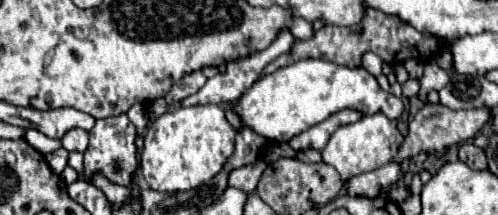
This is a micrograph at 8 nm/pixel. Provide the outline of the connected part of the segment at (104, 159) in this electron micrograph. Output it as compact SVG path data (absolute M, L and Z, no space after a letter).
M126 115L98 119L90 131L90 147L84 153L86 179L92 177L92 173L100 171L100 173L104 173L104 177L108 177L110 181L114 181L118 185L124 185L124 187L130 185L134 181L134 171L138 167L134 139L136 139L136 127L130 123L130 119Z

